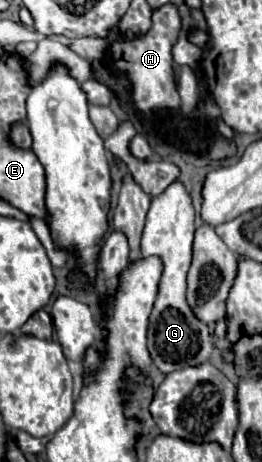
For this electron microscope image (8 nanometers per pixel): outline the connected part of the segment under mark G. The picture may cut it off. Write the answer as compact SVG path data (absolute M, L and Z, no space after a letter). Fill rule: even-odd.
M182 182L170 184L162 194L152 198L150 210L146 214L146 226L142 232L140 252L142 256L156 254L162 258L164 272L158 288L158 298L152 308L150 328L148 328L148 350L154 366L168 374L184 366L196 366L210 360L214 352L214 336L210 328L200 322L186 304L186 272L192 260L192 240L194 240L194 206L190 194Z

